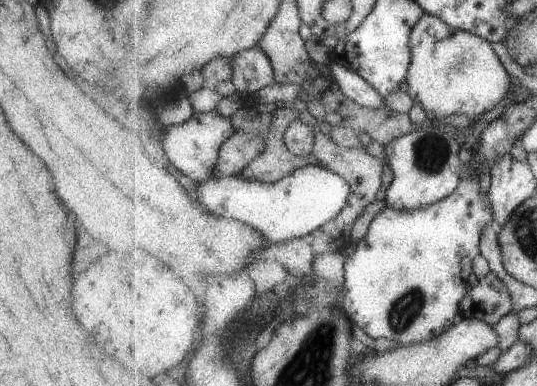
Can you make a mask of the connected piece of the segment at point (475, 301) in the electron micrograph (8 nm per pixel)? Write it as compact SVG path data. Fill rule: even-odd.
M491 271L467 293L462 303L461 318L477 318L495 325L513 311L514 301L509 287L495 271Z

